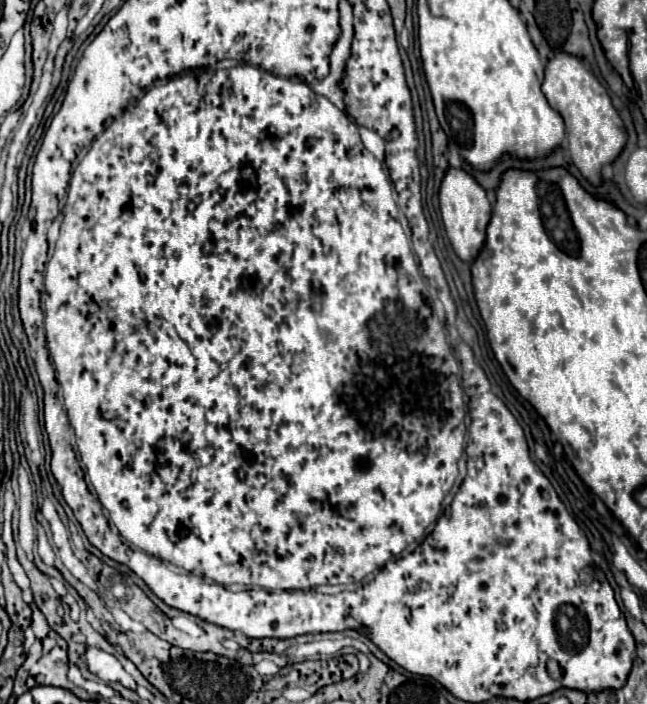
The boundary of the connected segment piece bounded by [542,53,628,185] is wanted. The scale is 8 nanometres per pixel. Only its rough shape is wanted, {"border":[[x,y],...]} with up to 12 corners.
{"border":[[578,57],[546,65],[542,93],[564,119],[572,163],[592,185],[628,139]]}

